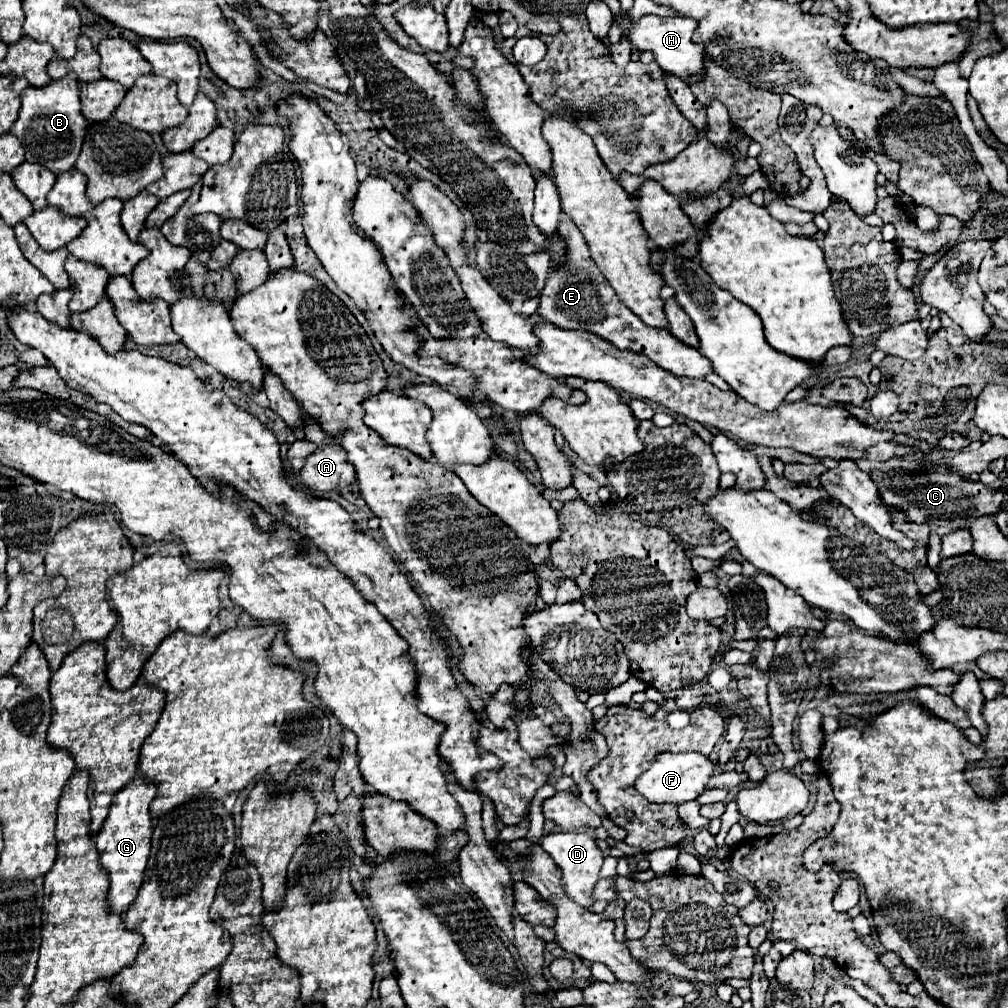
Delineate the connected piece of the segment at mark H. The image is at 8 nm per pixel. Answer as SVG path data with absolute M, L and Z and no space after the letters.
M624 13L618 17L624 37L628 37L636 49L640 51L652 51L656 55L656 61L662 71L672 73L680 77L684 83L688 83L690 77L696 81L704 79L704 69L706 69L706 49L704 45L696 45L692 41L692 33L696 29L696 21L692 19L682 19L682 17L658 17L658 15L646 15L640 21L632 23Z

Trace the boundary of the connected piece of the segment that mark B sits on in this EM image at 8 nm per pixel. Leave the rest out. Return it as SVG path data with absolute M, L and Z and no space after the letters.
M68 73L68 77L50 81L44 89L24 89L24 93L20 95L22 109L10 131L24 145L26 161L40 163L52 173L64 173L74 167L88 129L88 121L80 111L78 85L80 81L76 81L76 75Z

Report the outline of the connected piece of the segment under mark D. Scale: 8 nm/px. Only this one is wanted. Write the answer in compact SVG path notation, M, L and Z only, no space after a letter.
M552 833L542 837L542 849L556 861L556 865L562 869L562 883L570 899L574 899L582 907L592 907L592 891L600 879L600 869L604 861L604 853L600 851L594 837L588 833Z

